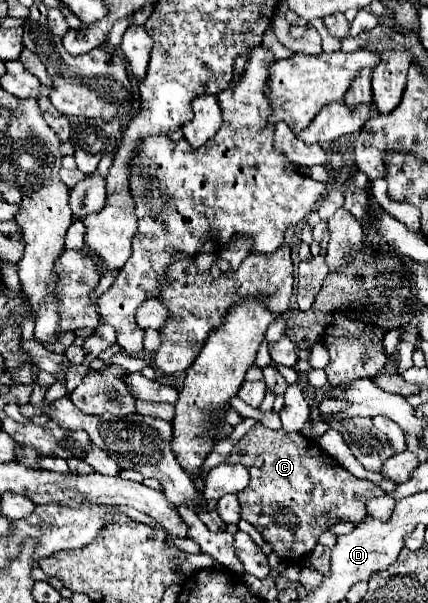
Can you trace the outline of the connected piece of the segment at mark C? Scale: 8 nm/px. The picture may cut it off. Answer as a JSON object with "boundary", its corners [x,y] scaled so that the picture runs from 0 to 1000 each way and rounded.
{"boundary":[[[607,700],[570,723],[561,726],[537,756],[528,760],[533,769],[565,769],[584,783],[584,803],[556,816],[556,829],[565,839],[561,859],[579,862],[598,879],[612,886],[612,892],[636,905],[636,912],[664,929],[664,932],[701,932],[720,915],[734,912],[743,902],[743,892],[752,882],[771,879],[790,866],[827,866],[855,859],[855,829],[897,823],[897,816],[860,799],[822,789],[813,779],[804,779],[776,756],[766,756],[738,730],[715,726],[696,716],[664,716],[664,713],[631,713],[612,706]]]}

